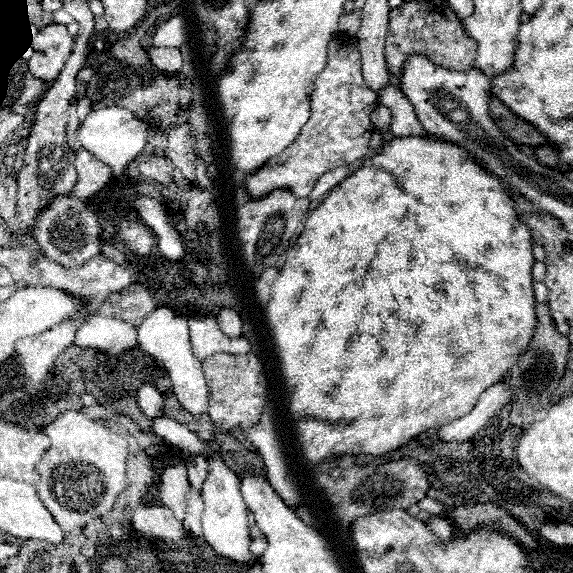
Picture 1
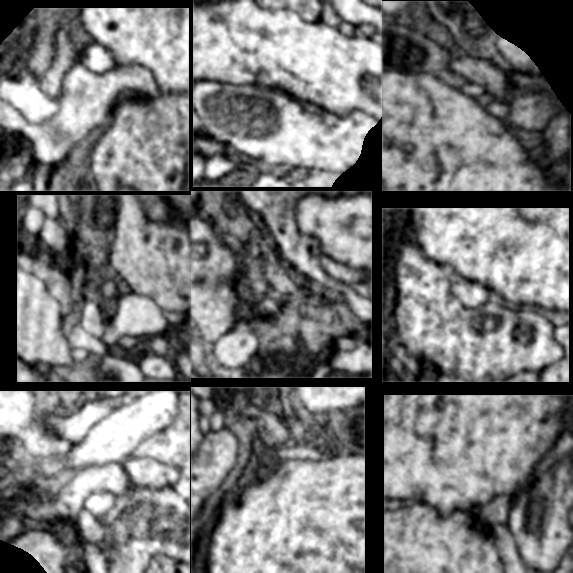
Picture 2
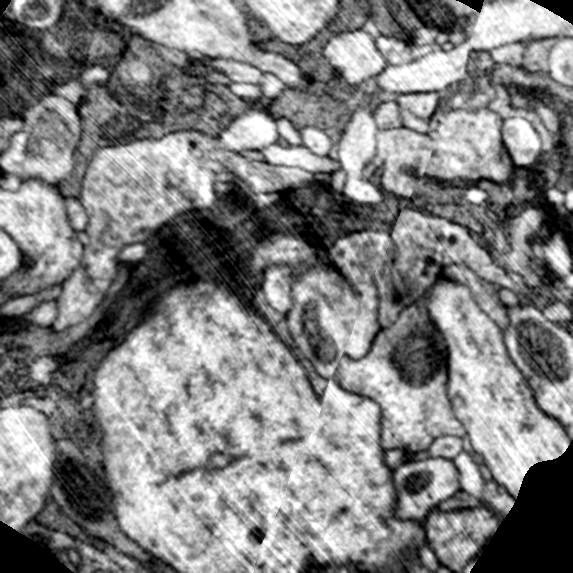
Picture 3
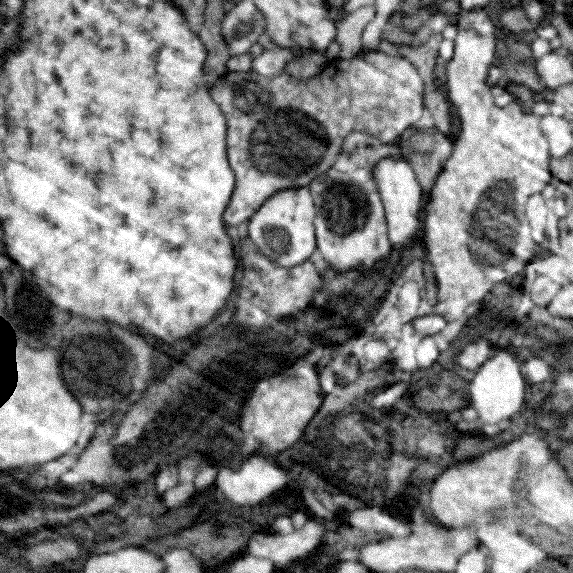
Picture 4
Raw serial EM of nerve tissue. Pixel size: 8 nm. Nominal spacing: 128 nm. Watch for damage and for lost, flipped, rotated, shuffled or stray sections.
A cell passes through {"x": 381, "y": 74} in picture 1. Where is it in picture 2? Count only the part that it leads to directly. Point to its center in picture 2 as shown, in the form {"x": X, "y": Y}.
{"x": 328, "y": 15}

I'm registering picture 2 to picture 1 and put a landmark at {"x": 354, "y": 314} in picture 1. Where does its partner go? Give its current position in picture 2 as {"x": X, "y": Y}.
{"x": 512, "y": 221}

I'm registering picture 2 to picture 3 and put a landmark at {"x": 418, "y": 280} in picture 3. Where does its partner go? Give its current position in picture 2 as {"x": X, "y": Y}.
{"x": 324, "y": 210}

